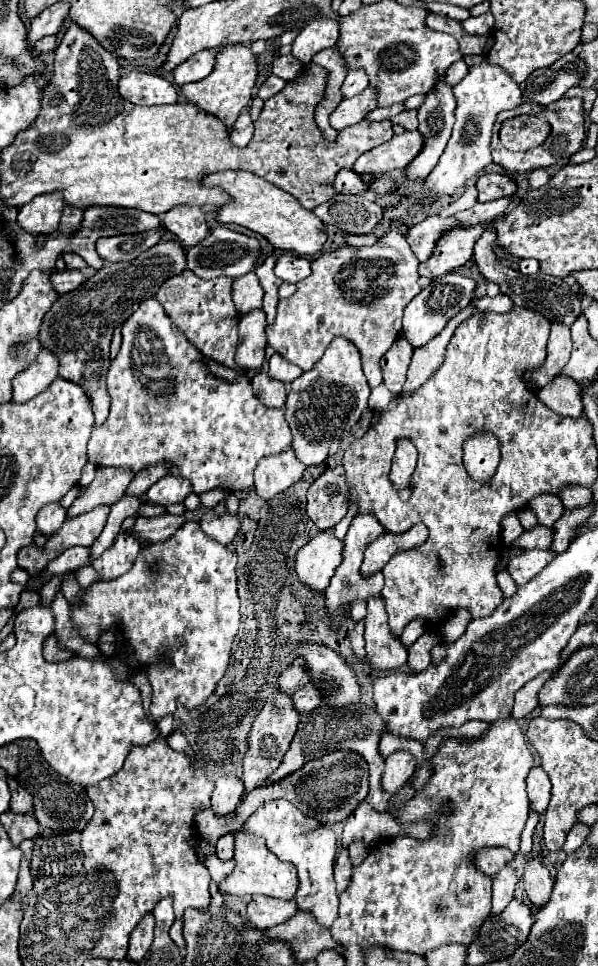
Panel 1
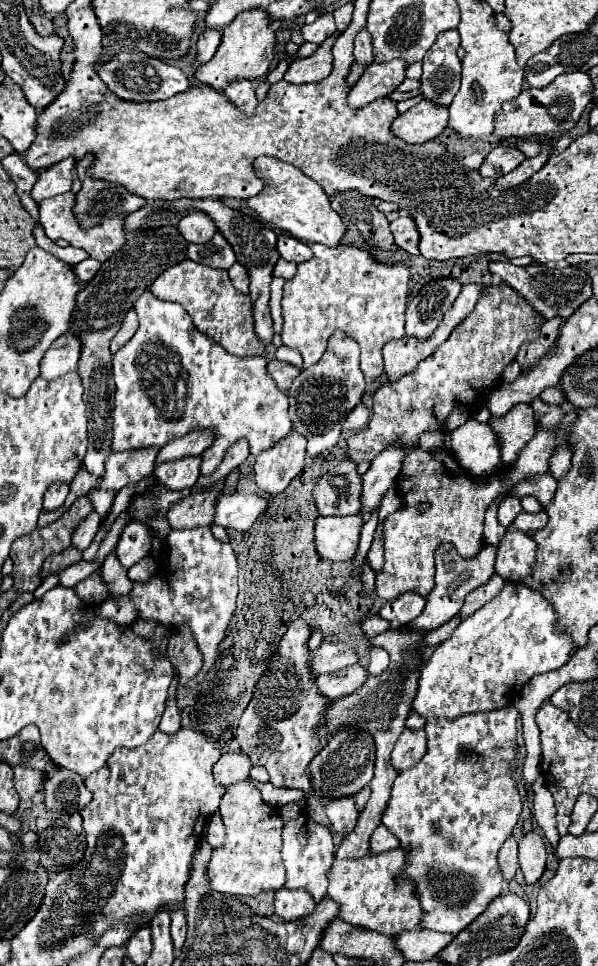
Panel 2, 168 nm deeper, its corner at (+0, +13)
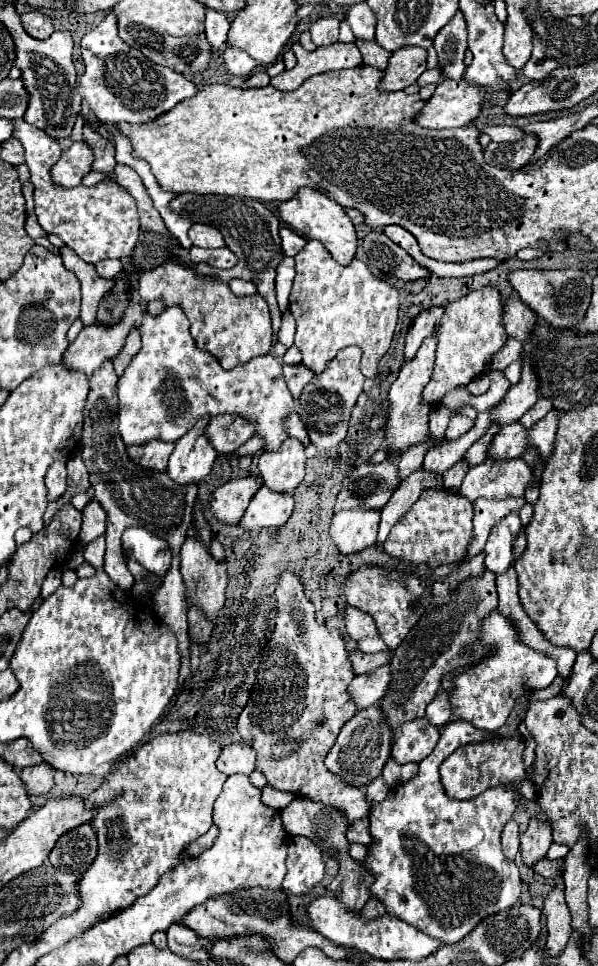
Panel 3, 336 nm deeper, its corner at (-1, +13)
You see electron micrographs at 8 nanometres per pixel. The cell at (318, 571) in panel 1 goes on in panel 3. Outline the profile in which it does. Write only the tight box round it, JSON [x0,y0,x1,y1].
[329,510,379,554]

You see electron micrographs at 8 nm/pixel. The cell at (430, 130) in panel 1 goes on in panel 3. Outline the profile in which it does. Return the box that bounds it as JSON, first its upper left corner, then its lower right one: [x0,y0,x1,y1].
[435,12,467,80]

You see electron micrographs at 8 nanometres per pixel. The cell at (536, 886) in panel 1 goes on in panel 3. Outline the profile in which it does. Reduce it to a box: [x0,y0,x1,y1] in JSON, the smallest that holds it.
[521,816,551,866]

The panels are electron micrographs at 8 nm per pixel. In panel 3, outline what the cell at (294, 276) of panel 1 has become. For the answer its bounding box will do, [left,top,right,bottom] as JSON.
[281,226,307,256]

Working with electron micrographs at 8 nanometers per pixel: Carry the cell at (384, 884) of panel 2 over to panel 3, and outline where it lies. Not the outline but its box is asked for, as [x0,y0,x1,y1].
[359,896,387,920]

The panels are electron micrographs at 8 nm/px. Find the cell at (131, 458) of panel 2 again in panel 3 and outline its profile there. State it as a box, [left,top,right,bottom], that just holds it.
[127,440,173,472]

